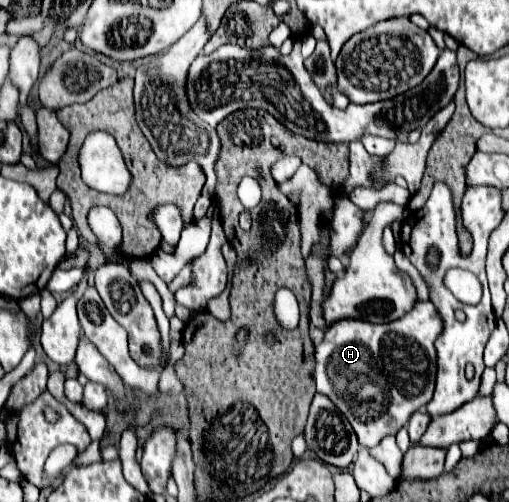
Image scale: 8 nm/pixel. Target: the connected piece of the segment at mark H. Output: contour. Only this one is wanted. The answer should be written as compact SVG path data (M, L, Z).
M417 301L413 311L385 325L341 319L325 331L323 341L315 346L316 392L329 397L347 417L361 445L371 449L385 435L395 435L417 409L429 403L437 373L433 341L439 333L441 319L431 301Z

